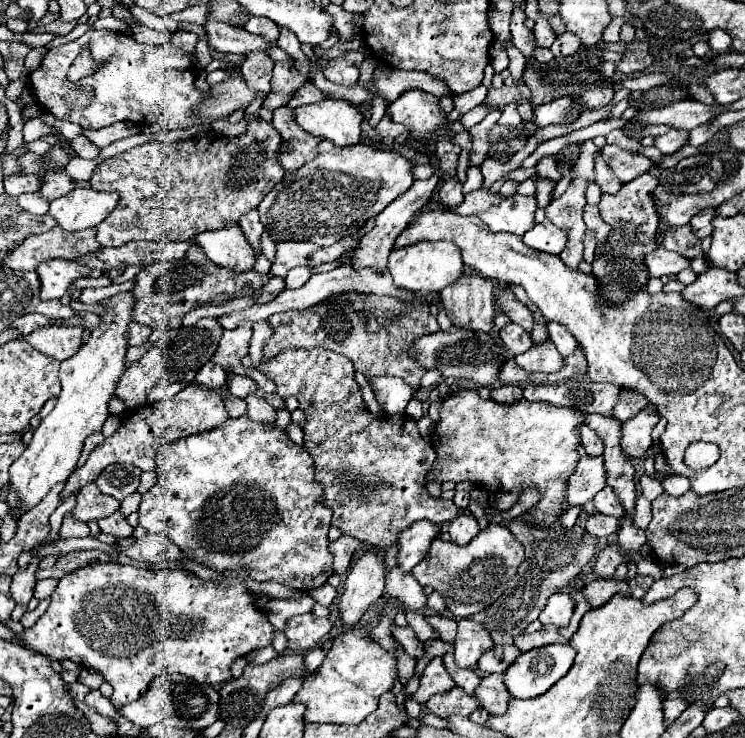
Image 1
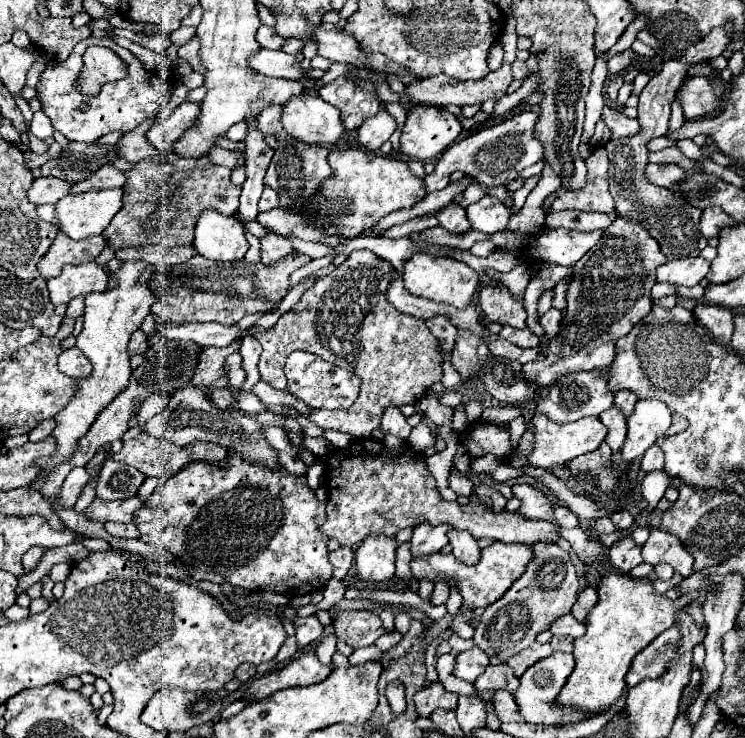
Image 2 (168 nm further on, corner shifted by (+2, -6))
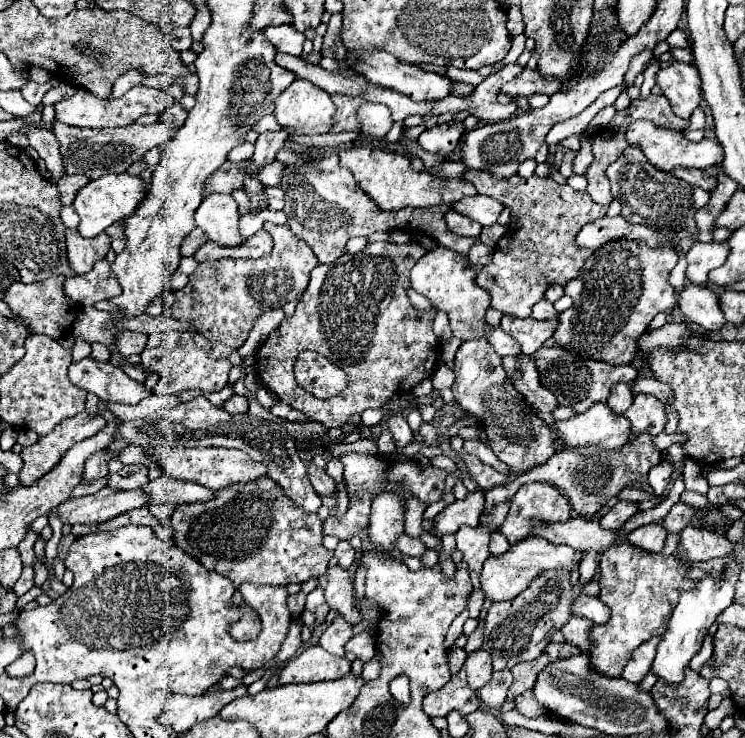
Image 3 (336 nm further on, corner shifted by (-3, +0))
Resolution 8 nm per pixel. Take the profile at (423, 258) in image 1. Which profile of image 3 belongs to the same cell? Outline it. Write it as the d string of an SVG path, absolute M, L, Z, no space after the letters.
M437 247L435 251L425 253L417 261L417 265L411 269L411 287L417 293L425 295L435 309L445 311L449 315L453 337L457 337L461 341L487 337L491 333L489 331L491 327L485 321L485 311L491 305L491 297L485 289L481 289L475 283L475 277L479 275L479 271L481 271L481 267L471 265L467 255L453 253L445 247Z

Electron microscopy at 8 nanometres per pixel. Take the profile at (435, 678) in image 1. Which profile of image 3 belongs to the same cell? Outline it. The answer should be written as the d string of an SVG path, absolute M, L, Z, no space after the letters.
M464 666L457 675L451 675L445 687L423 699L423 711L429 717L447 717L451 711L459 711L465 717L475 709L479 709L479 701L475 691L467 685Z

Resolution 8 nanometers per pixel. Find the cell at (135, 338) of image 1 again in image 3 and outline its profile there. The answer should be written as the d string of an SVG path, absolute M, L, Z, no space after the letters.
M127 331L117 339L117 349L123 357L127 357L133 353L141 353L145 349L145 343L147 343L147 335L141 335L137 331Z

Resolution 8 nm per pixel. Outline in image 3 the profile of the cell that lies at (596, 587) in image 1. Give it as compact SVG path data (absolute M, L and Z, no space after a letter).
M579 595L573 605L571 605L571 611L573 615L577 617L585 617L589 621L593 621L593 625L603 625L609 621L609 607L601 601L601 599L595 599L595 597L587 597L587 595Z

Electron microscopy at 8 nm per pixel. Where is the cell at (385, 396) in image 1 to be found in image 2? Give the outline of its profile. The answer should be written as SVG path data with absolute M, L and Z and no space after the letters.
M388 407L384 409L384 415L382 415L382 431L384 435L392 433L392 435L398 435L402 439L408 439L410 435L410 425L406 423L406 417L402 415L402 411L398 407Z

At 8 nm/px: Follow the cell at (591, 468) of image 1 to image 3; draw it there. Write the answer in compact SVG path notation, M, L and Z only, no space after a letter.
M531 483L531 485L523 485L511 499L511 509L507 513L505 523L497 529L499 533L503 533L509 541L509 545L515 545L527 537L533 535L533 527L535 527L535 519L543 521L543 523L565 523L571 519L571 508L568 499L557 491L557 487L549 485L549 483Z

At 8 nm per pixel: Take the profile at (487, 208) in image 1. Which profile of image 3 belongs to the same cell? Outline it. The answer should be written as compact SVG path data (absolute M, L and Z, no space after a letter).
M475 195L453 203L453 211L459 211L461 215L475 219L483 227L489 227L497 223L497 217L503 211L503 207L495 199L489 199L487 195Z

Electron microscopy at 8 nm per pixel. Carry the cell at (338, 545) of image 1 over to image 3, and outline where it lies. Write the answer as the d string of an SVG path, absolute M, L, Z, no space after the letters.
M339 541L337 549L335 549L335 557L343 569L349 569L355 561L355 549L351 547L349 541Z

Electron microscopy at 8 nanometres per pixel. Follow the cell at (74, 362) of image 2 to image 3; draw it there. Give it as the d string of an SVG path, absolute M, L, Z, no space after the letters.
M91 357L69 367L69 381L109 403L137 405L141 399L153 395L143 383L129 379L119 367L93 361Z

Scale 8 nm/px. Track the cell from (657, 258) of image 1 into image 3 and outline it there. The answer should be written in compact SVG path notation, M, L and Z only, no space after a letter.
M695 243L687 251L687 279L695 285L705 285L707 275L711 269L721 267L729 255L729 245L727 243Z

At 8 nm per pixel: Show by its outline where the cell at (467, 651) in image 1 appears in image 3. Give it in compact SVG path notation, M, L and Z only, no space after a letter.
M483 649L473 651L473 653L467 657L467 661L465 661L465 669L467 669L469 687L471 687L473 691L477 691L477 689L483 687L485 683L489 683L491 673L493 673L489 653L483 651Z

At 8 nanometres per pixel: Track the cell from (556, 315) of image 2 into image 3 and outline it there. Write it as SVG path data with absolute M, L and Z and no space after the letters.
M543 299L543 301L539 301L539 303L533 305L533 313L531 313L533 319L551 319L553 315L557 315L557 311L555 311L555 307L553 307L551 301Z

